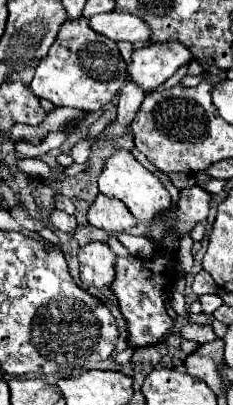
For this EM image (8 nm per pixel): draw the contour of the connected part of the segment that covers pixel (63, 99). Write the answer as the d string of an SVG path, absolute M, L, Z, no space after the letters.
M86 18L64 22L56 42L50 46L46 58L36 66L36 74L30 82L30 90L38 98L50 100L54 106L72 106L82 110L102 110L114 100L122 82L126 80L126 62L118 52L116 42L94 34L88 28Z

